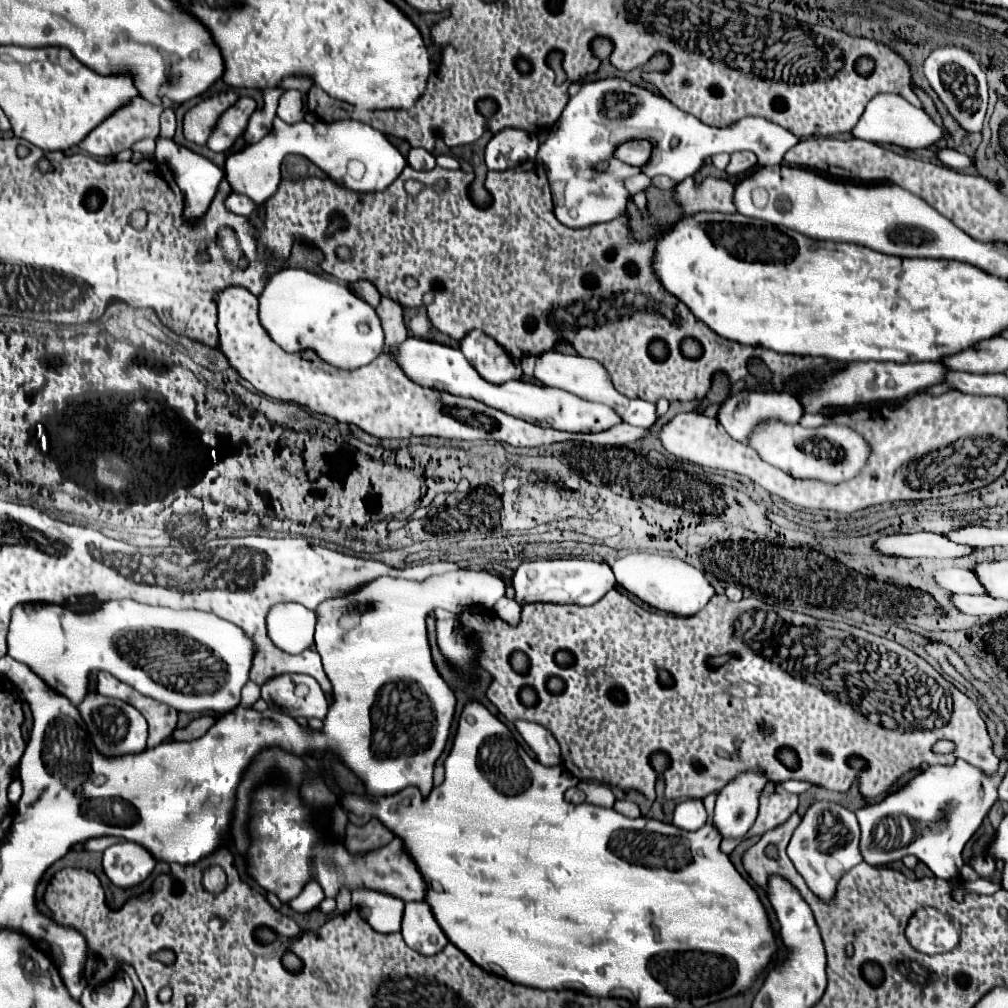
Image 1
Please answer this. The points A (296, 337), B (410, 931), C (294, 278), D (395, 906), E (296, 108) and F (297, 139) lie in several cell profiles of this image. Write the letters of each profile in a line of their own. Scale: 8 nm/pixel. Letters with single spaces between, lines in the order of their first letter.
A C
B
D
E
F

